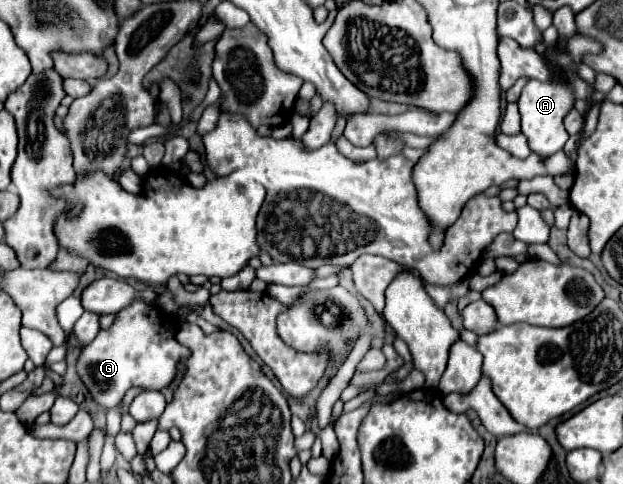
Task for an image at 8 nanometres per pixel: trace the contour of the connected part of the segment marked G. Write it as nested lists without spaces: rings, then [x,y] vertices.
[[[135,301],[135,305],[117,313],[117,321],[109,329],[101,329],[99,335],[81,351],[77,361],[77,373],[91,397],[99,405],[111,409],[123,399],[125,391],[135,385],[149,391],[167,387],[175,377],[177,363],[189,353],[189,349],[179,345],[173,337],[175,327],[177,325],[167,323],[167,317],[159,309],[149,307],[143,301]]]

